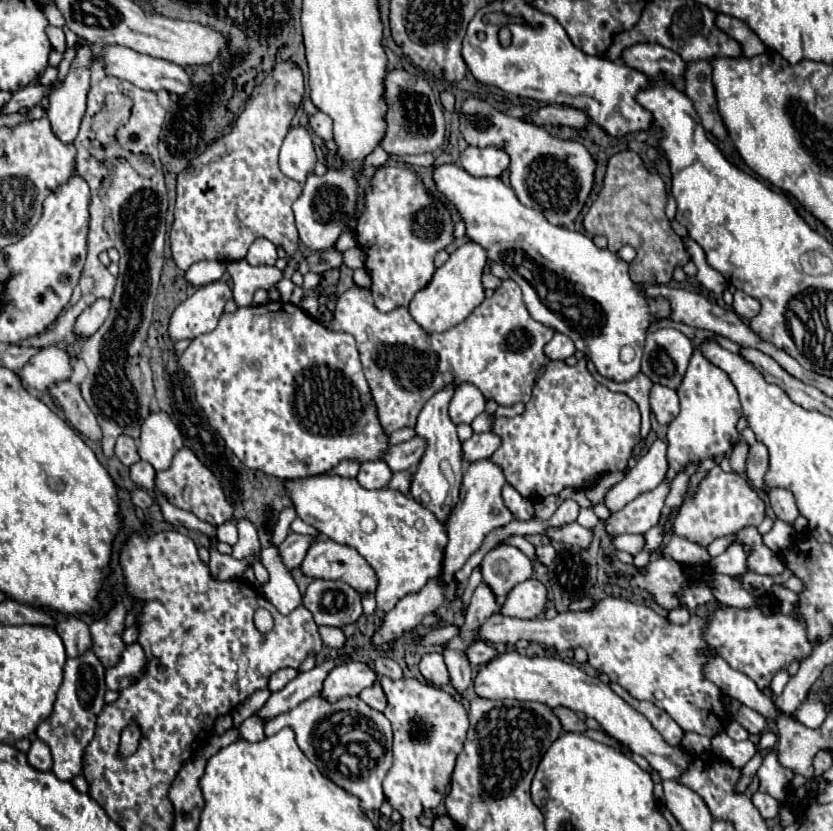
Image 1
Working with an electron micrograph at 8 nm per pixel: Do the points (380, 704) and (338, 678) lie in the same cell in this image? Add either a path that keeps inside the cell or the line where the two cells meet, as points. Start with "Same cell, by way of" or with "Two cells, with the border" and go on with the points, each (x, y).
Two cells, with the border (359, 696), (360, 692), (362, 692), (364, 688), (371, 687), (371, 685), (375, 683), (375, 681), (378, 678)

